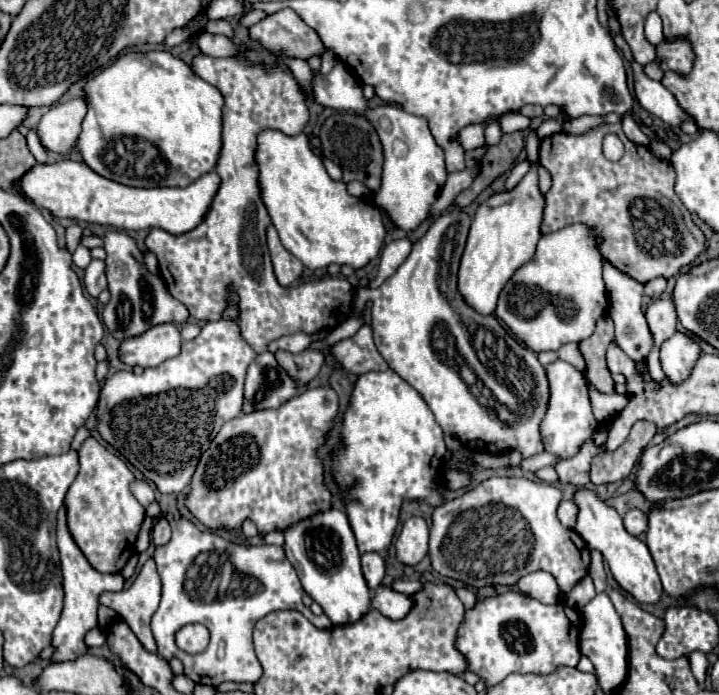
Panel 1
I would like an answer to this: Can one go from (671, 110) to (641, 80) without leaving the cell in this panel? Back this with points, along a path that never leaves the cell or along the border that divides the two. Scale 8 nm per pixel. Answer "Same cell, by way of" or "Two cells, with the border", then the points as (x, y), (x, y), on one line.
Same cell, by way of (657, 93)

